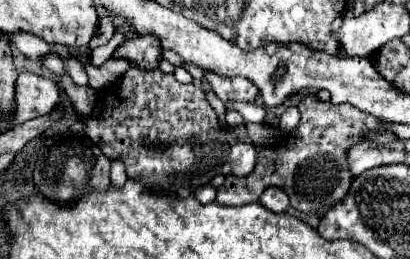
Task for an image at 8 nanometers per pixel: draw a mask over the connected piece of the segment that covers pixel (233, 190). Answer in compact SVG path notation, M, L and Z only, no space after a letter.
M306 95L296 105L302 113L298 129L290 131L286 143L274 143L270 149L276 151L276 161L258 161L254 171L246 177L226 175L222 187L218 187L216 203L220 205L246 205L260 199L264 189L278 187L290 197L290 205L302 213L322 217L334 203L342 201L352 185L352 171L348 167L346 151L366 141L368 131L384 131L384 123L364 115L352 105L322 103L316 95Z

